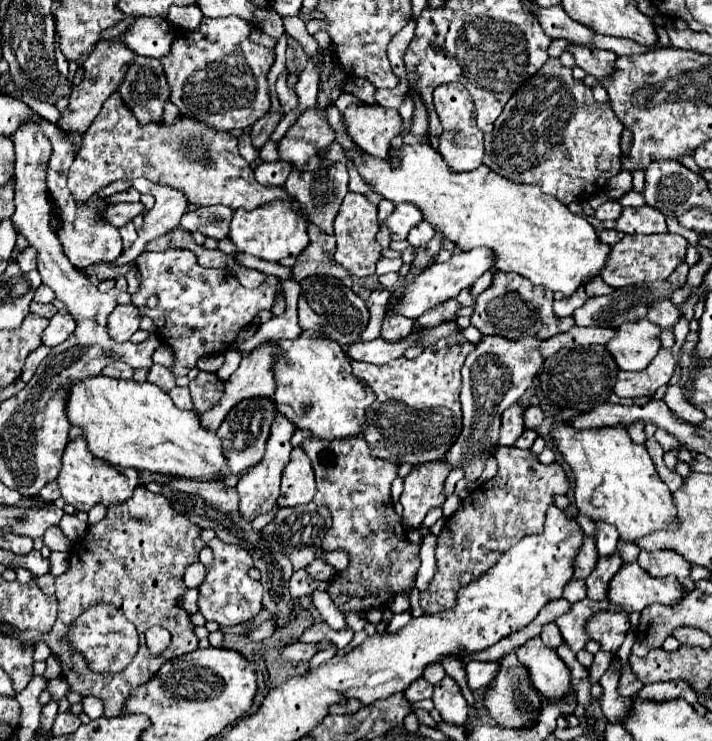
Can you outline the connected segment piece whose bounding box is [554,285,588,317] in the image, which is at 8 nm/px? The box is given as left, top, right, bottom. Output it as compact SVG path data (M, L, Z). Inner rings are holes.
M582 285L576 293L572 293L572 297L564 297L560 301L554 301L554 313L556 313L556 317L568 317L568 315L572 315L574 309L584 305L586 299L588 299L588 295L586 295L584 285Z

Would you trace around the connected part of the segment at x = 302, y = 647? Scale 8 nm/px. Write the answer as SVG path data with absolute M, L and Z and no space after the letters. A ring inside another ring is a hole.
M294 643L282 649L282 655L290 661L310 661L318 653L318 643Z

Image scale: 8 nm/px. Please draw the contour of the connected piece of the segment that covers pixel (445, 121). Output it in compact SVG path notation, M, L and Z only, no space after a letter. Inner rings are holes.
M444 83L434 91L434 105L436 113L442 123L442 135L438 137L440 145L438 151L440 155L448 161L452 169L464 169L472 171L482 165L482 155L484 155L484 135L476 125L476 113L474 113L474 103L470 95L466 93L464 85L460 83Z

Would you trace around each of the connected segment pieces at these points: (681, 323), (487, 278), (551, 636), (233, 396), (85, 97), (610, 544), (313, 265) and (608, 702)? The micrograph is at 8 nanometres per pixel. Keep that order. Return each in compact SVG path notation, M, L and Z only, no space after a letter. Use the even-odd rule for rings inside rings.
M680 315L680 319L676 321L676 327L674 327L676 343L674 343L674 347L672 347L672 353L674 353L676 359L680 357L680 349L682 349L682 345L684 345L684 339L686 339L688 331L690 331L690 329L688 329L688 319L684 319L684 315Z
M490 269L490 271L486 271L482 277L478 277L478 281L472 285L472 289L470 289L470 293L472 293L472 297L478 297L482 291L486 291L488 287L490 287L490 283L492 283L492 277L494 277L494 271Z
M548 623L548 625L544 625L544 631L540 633L540 637L542 637L542 641L544 641L550 649L556 649L556 647L562 643L562 635L560 635L556 623Z
M270 341L266 347L262 347L262 349L258 349L258 351L252 351L248 357L242 359L240 367L238 367L238 369L232 373L232 377L224 383L224 395L222 395L222 399L220 399L212 409L208 409L208 411L204 411L204 413L198 413L198 415L200 415L200 425L202 425L204 429L216 431L216 429L220 427L220 423L224 421L224 417L228 415L228 411L230 411L234 405L238 405L240 401L244 401L244 399L272 397L272 393L274 393L274 389L276 389L276 381L274 381L274 377L272 377L272 365L274 365L274 361L272 361L272 351L274 351L274 349L276 349L276 343Z
M98 41L94 51L90 53L90 57L84 61L84 79L80 85L72 87L70 93L70 105L60 113L58 119L58 127L66 133L86 133L88 127L92 125L92 121L96 119L96 115L102 109L102 103L118 89L120 81L124 79L124 69L128 69L128 63L134 59L132 51L126 49L126 45L122 45L120 41Z
M594 521L594 523L596 523L596 549L598 549L598 553L602 557L616 553L616 543L618 543L616 527L602 523L602 521Z
M312 223L308 225L308 235L310 245L304 249L304 253L300 253L300 257L296 257L296 263L292 265L292 279L302 281L310 275L332 275L344 279L348 271L344 271L344 267L334 261L334 237L328 237L322 229Z
M616 659L612 661L610 669L600 679L602 697L600 697L598 703L600 703L600 709L602 709L602 713L606 715L606 719L610 723L622 721L630 713L630 705L632 705L632 699L626 699L626 697L618 695L616 677L614 675L620 675L620 663Z

